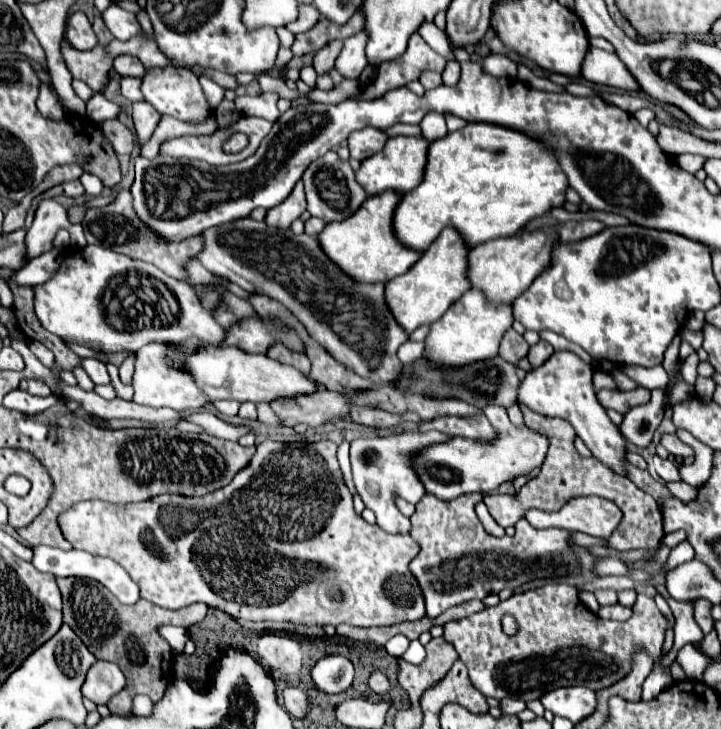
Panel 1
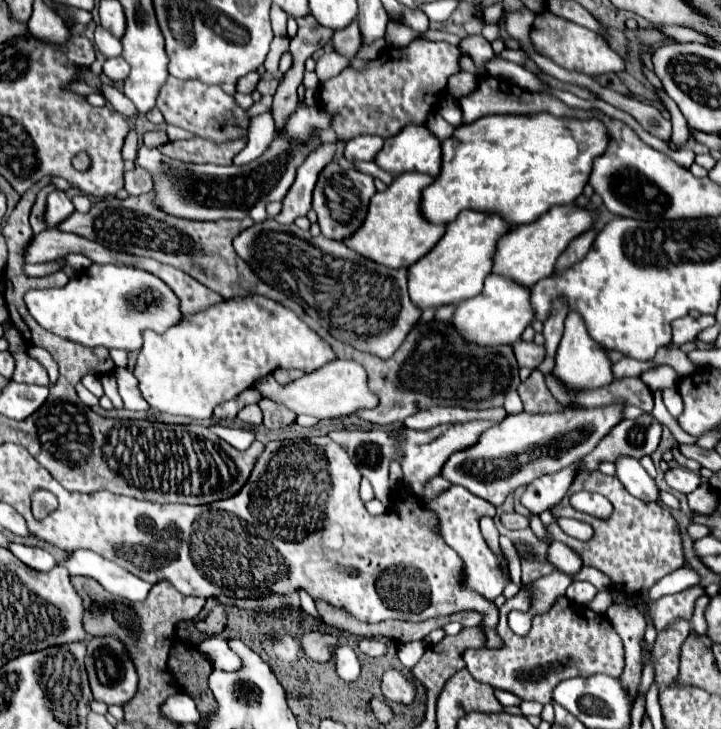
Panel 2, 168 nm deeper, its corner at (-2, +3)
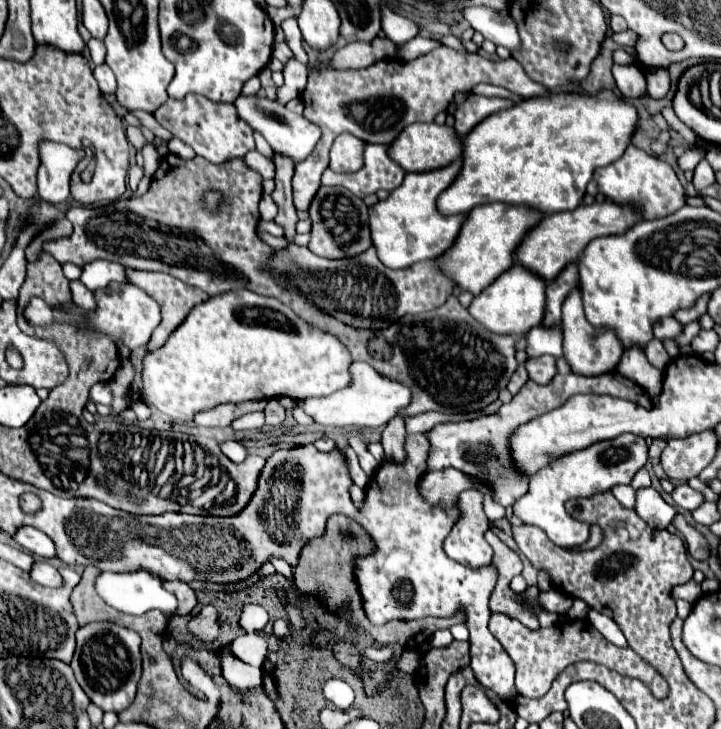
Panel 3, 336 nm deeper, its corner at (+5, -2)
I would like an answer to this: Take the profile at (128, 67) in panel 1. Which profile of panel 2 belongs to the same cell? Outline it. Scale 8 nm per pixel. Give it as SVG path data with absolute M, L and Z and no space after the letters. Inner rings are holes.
M121 56L109 58L109 60L105 60L105 64L103 64L103 74L107 74L113 82L125 80L125 78L129 76L129 64L127 64Z

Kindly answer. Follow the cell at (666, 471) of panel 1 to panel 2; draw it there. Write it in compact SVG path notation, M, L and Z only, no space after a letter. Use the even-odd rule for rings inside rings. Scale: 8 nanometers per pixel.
M671 468L665 472L665 482L673 488L673 490L679 490L683 494L689 494L693 492L701 482L699 482L699 474L687 470L687 468Z

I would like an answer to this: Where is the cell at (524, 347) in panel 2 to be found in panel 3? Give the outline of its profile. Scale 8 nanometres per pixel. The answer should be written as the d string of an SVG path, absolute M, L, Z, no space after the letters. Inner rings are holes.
M542 355L538 359L528 359L526 361L526 371L528 371L532 381L536 381L540 385L546 385L558 373L556 371L556 359L550 357L550 355Z

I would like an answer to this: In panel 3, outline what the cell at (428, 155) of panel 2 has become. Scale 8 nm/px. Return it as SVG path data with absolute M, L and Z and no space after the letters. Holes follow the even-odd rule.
M412 123L406 127L398 139L390 145L388 155L406 171L432 171L450 165L454 159L462 155L462 137L448 125L436 123Z

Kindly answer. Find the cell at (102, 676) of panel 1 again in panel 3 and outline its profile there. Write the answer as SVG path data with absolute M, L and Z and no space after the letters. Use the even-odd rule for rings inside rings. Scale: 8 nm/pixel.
M88 623L76 631L76 653L72 659L76 681L102 711L124 711L136 697L136 687L142 675L140 635L116 623Z

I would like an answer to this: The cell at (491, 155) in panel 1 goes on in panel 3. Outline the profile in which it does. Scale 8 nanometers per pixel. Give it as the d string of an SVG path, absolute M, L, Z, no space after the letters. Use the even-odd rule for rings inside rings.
M602 89L598 93L550 93L548 97L530 97L510 111L500 111L484 119L462 137L464 167L454 183L438 197L438 211L444 215L468 213L476 205L502 201L508 205L530 205L546 215L558 211L572 211L582 203L586 185L590 183L594 169L606 167L620 159L630 145L638 125L638 111L632 103L616 97L612 91Z

